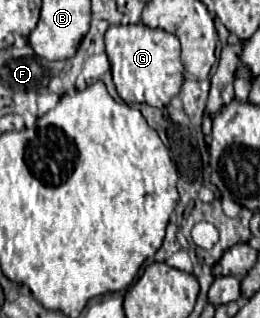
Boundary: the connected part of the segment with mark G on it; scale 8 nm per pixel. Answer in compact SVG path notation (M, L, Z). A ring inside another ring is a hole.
M142 23L116 25L106 31L106 53L112 63L116 91L124 103L166 107L172 97L178 95L184 81L184 65L180 61L181 46L176 35L162 29L150 29Z

